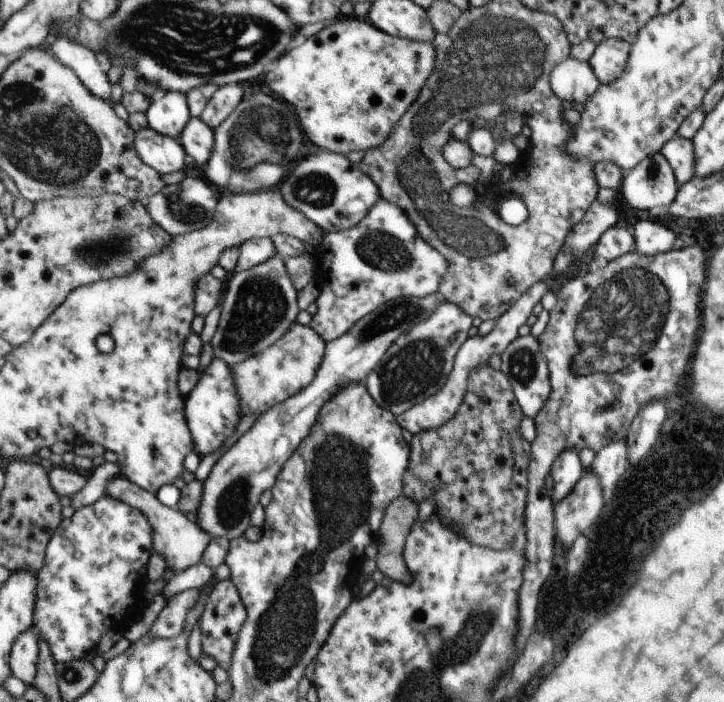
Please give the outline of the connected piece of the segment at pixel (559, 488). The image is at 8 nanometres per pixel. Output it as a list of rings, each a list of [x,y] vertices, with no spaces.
[[[576,450],[564,451],[560,454],[555,460],[555,466],[552,467],[552,498],[557,502],[566,499],[578,485],[582,472],[584,470]]]

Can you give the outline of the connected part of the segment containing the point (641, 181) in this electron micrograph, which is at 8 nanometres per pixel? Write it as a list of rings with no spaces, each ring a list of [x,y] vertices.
[[[662,152],[647,156],[621,178],[619,198],[636,210],[671,206],[678,198],[679,183],[670,161]]]

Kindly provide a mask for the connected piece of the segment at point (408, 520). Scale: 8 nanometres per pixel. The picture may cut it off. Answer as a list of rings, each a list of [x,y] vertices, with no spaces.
[[[404,495],[387,506],[384,520],[381,520],[375,561],[377,569],[392,580],[403,583],[409,580],[410,574],[405,565],[403,548],[412,525],[417,521],[418,513],[418,503]]]

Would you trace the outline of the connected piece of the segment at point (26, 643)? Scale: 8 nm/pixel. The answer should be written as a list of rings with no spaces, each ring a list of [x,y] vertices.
[[[36,628],[27,630],[16,641],[11,665],[13,674],[28,686],[34,685],[39,675],[42,640]]]

